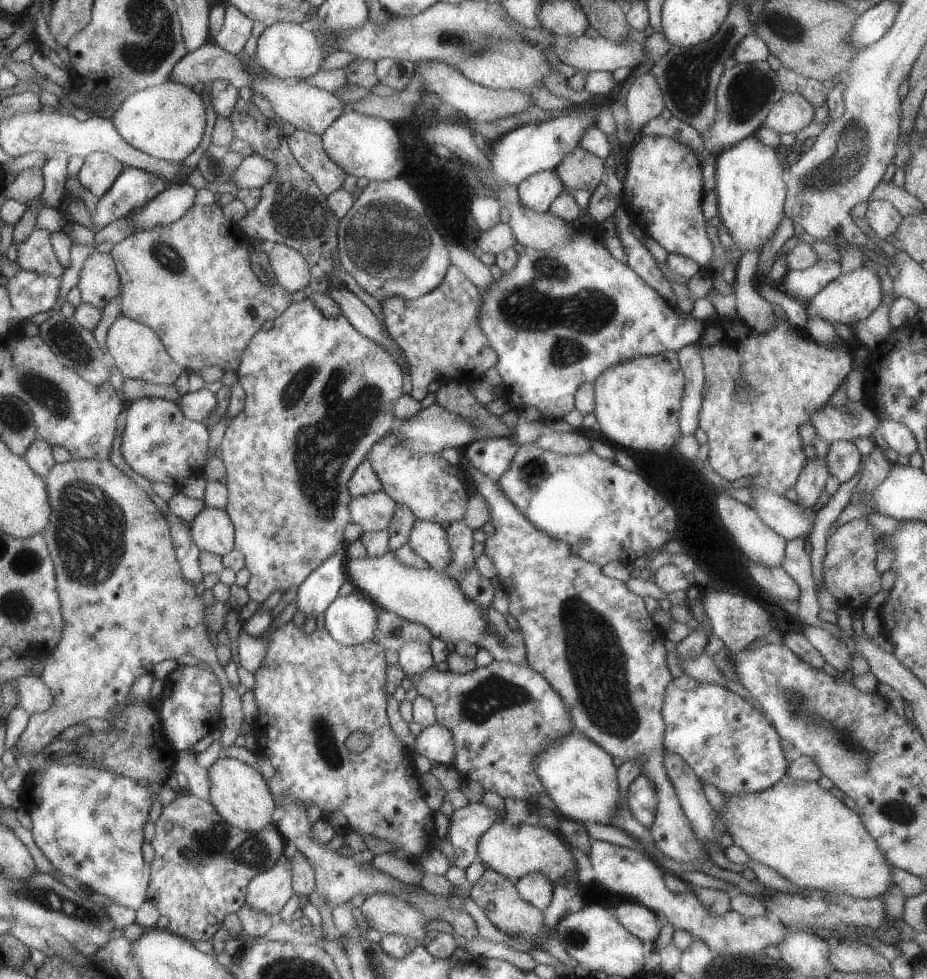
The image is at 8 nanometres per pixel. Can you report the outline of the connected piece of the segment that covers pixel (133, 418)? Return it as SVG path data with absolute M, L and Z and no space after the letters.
M160 397L141 398L131 402L126 416L121 453L134 472L151 483L172 485L177 491L184 487L186 478L204 473L209 457L209 428L186 418L178 403Z

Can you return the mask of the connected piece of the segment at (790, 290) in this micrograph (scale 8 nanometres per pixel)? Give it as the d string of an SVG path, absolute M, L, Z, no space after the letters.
M820 259L814 266L804 270L788 271L784 277L776 282L780 292L795 298L800 303L808 303L829 282L841 275L841 264L835 261Z

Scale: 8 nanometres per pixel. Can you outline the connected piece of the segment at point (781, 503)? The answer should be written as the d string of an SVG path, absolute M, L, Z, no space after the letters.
M751 488L752 492L752 508L756 510L756 514L759 514L760 518L764 520L766 526L770 526L772 530L781 534L787 541L794 540L795 538L804 538L809 540L812 530L814 528L814 522L818 512L815 512L813 508L802 508L790 501L785 496L778 496L776 492L772 490L766 490L766 488Z

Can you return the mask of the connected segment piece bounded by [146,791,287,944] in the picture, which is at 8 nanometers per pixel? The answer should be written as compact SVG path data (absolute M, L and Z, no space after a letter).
M183 791L168 806L163 807L155 822L155 836L151 844L155 857L151 862L152 874L147 898L154 901L161 916L170 920L167 928L170 932L196 944L198 941L208 942L223 927L226 916L242 908L250 880L286 860L284 849L287 842L275 822L260 831L242 830L227 823L209 800L202 800L195 794Z

